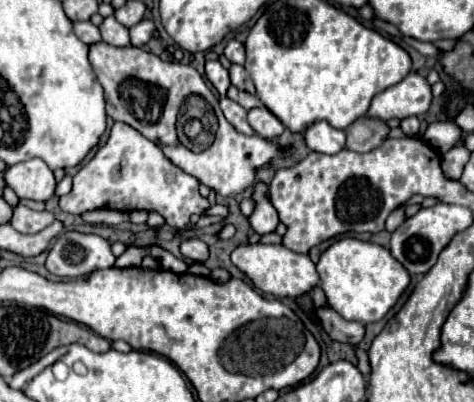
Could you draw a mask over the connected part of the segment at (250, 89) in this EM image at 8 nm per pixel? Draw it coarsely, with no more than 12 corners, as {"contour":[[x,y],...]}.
{"contour":[[231,65],[231,83],[241,91],[255,93],[243,65]]}

